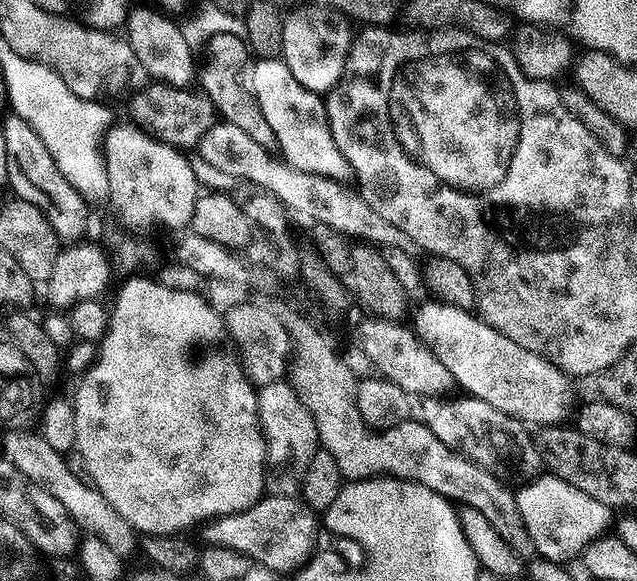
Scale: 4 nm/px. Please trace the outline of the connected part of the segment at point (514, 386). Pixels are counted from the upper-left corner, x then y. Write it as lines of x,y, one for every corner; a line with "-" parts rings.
437,299
429,300
424,302
418,310
417,308
413,310
415,313
412,328
418,338
432,351
432,355
436,355
436,359
440,359
440,363
444,363
444,367
452,371
455,384
460,389
462,387
461,390
465,394
475,397
477,401
492,403
496,411
504,411
530,427
565,426
569,422
566,420
570,416
570,420
575,416
575,382
557,365
553,365
546,357
520,347
520,343
512,343
512,339
500,335
500,331
493,329
488,322
483,321
481,316
475,315
471,310
452,307

